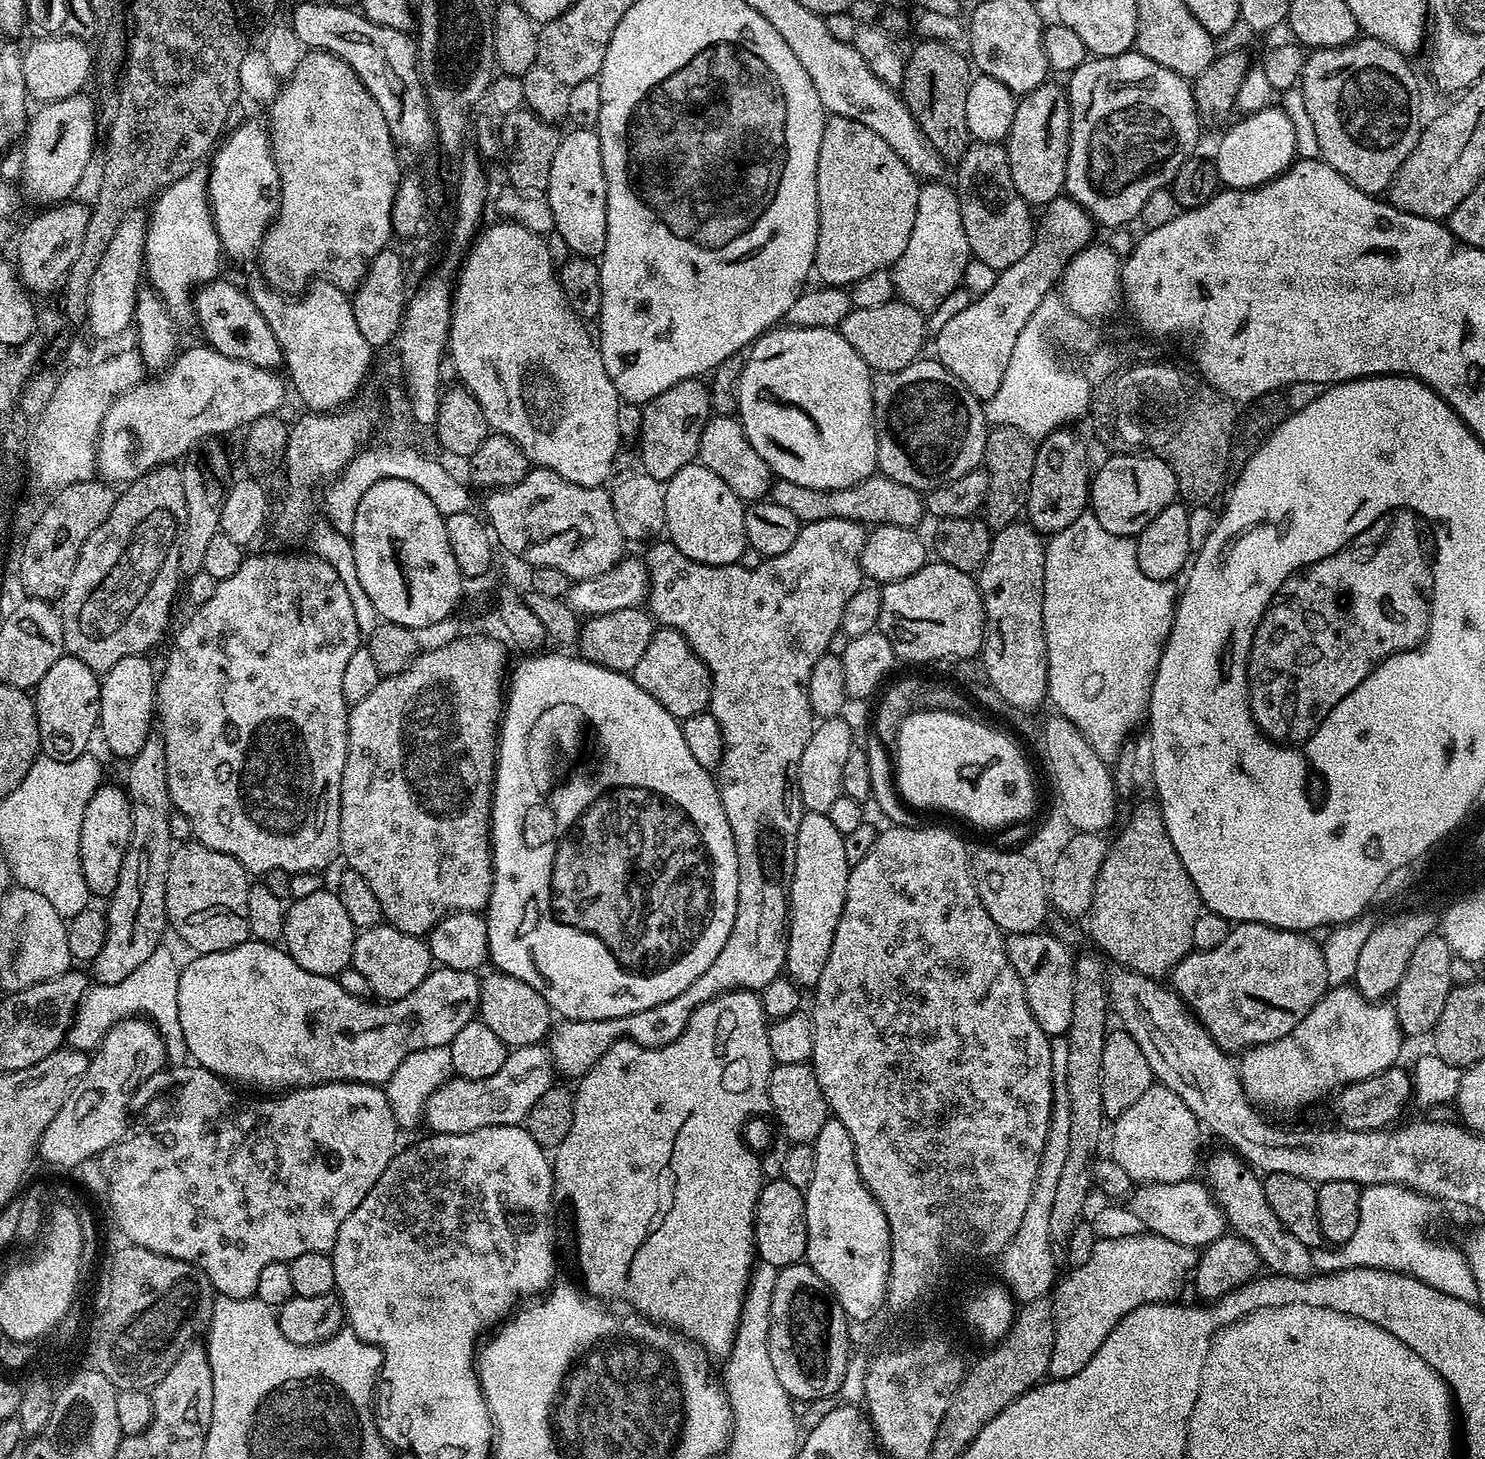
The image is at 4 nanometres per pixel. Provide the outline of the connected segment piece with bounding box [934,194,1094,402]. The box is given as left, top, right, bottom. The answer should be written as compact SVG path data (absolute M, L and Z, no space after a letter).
M1061 194L1043 209L1044 217L1038 220L1038 235L1033 239L1030 250L1019 262L1014 262L1004 272L995 277L996 281L977 298L973 304L960 308L936 332L935 359L941 366L948 368L974 394L976 399L986 402L1002 386L1002 376L1006 374L1006 366L1010 366L1010 354L1014 354L1014 342L1018 342L1018 334L1022 334L1022 326L1030 322L1030 314L1038 310L1038 302L1046 298L1057 287L1060 275L1073 256L1078 255L1083 248L1093 243L1092 228L1094 221L1090 213L1078 202L1074 202L1067 194Z

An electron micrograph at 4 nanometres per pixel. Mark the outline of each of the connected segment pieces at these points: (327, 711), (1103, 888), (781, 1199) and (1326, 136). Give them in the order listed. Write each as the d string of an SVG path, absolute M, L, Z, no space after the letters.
M260 552L257 556L245 555L242 566L238 566L238 571L230 578L219 581L210 598L210 602L199 605L196 612L180 628L180 633L176 636L176 641L172 644L172 649L168 652L168 661L164 664L164 672L159 673L156 682L156 711L158 717L158 732L164 741L166 750L166 778L168 779L168 789L172 799L172 807L177 812L186 814L190 818L192 835L199 843L210 846L210 850L218 850L222 854L230 854L249 874L265 874L270 870L284 870L294 872L318 872L323 873L324 867L340 856L340 787L342 786L342 770L346 766L346 754L348 753L348 713L350 706L342 694L342 677L346 671L346 665L350 663L350 657L354 650L362 646L362 637L359 634L357 619L354 616L354 609L350 604L350 597L346 594L346 589L342 584L342 579L338 578L337 571L330 566L322 557L317 554L303 556L300 552Z
M1151 803L1138 805L1120 837L1111 841L1094 886L1090 921L1092 940L1109 961L1130 972L1164 978L1193 951L1194 924L1202 905L1170 834L1166 834L1159 803Z
M782 1178L769 1179L758 1194L754 1234L759 1263L769 1264L777 1270L801 1263L806 1257L808 1245L804 1192L798 1186L790 1186L790 1182Z
M1372 36L1357 38L1337 48L1318 48L1305 55L1298 92L1304 95L1304 112L1316 135L1319 159L1363 192L1387 193L1424 130L1425 121L1420 120L1420 84L1408 60L1405 53Z

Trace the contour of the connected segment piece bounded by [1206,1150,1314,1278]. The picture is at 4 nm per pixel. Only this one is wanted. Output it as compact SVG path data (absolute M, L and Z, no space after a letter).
M1224 1151L1228 1152L1218 1153L1209 1162L1206 1184L1224 1211L1227 1223L1258 1250L1260 1263L1269 1273L1305 1278L1313 1275L1313 1249L1302 1246L1302 1242L1298 1242L1298 1238L1278 1222L1278 1214L1274 1214L1274 1210L1270 1210L1270 1202L1266 1202L1263 1179L1235 1151Z

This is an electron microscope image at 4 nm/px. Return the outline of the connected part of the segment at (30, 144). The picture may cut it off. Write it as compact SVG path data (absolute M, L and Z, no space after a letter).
M88 94L41 103L31 113L30 127L23 137L24 165L20 168L20 180L24 183L25 197L37 200L40 206L56 206L67 201L68 196L80 184L92 151L96 148L96 104Z

